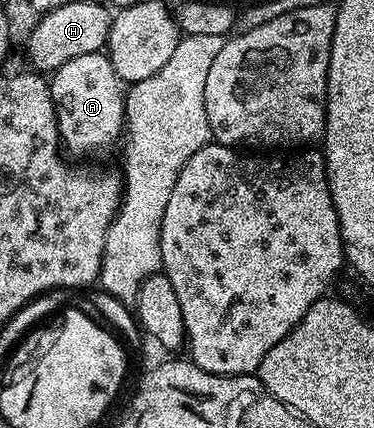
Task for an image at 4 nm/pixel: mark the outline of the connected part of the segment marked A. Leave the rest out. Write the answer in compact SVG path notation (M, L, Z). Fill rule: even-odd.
M105 52L76 55L49 78L50 94L56 111L58 140L71 158L86 157L106 149L121 138L126 124L124 83L116 75ZM74 156L74 157L73 157Z

